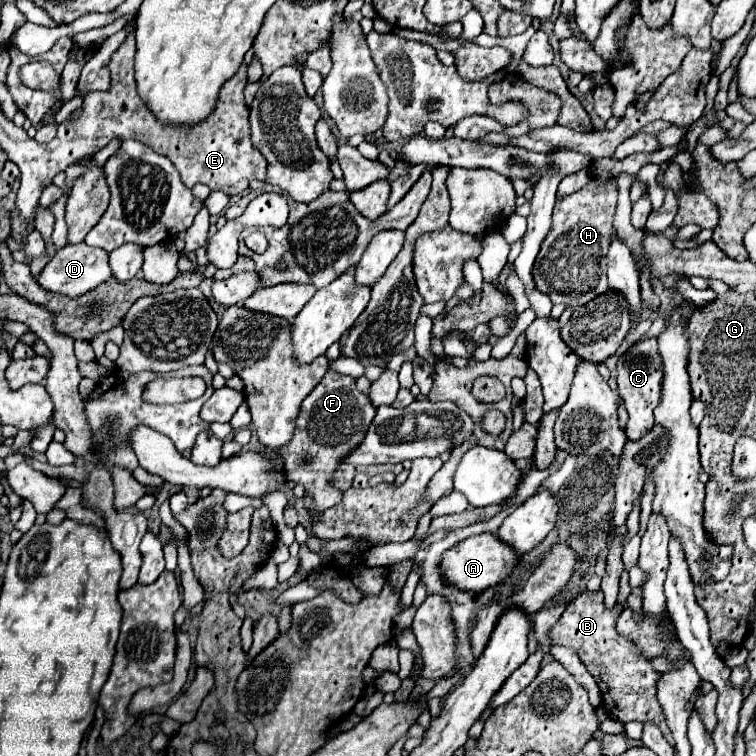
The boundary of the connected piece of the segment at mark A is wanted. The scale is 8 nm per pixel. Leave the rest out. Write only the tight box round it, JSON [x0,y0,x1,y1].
[438,534,518,594]

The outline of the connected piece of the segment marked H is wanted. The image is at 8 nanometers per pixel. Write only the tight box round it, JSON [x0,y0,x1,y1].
[534,178,620,306]

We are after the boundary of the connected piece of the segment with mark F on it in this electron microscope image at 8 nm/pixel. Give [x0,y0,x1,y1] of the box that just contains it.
[280,370,374,512]

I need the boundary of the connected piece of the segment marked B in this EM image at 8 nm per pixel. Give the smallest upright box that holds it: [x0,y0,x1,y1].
[550,592,674,744]

